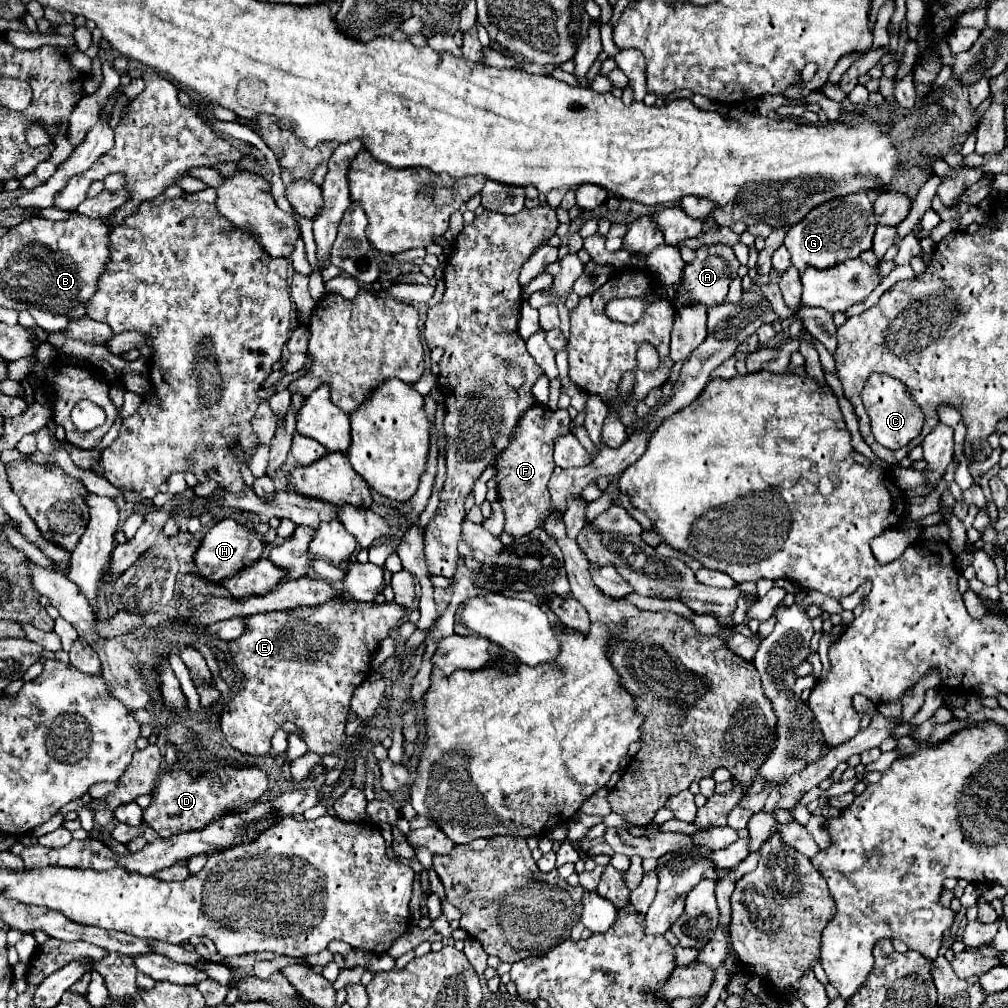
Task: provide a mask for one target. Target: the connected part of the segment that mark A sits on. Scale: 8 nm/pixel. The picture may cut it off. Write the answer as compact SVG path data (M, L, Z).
M711 244L711 246L701 246L695 250L695 260L685 264L683 270L683 280L679 284L679 288L683 288L685 292L685 300L687 304L703 304L705 308L723 304L727 298L727 288L729 282L733 278L737 278L737 268L739 268L739 260L733 252L729 252L729 248L725 244Z

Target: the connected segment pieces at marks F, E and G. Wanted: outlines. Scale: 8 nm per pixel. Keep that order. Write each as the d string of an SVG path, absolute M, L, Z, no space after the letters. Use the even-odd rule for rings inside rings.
M535 404L531 406L525 416L517 424L515 440L509 444L509 448L501 454L497 462L497 492L499 502L505 512L505 532L513 538L521 538L535 528L541 528L545 522L545 516L549 516L551 496L549 496L549 478L553 474L555 462L553 462L553 442L569 432L571 416L567 410L549 410L547 406Z
M331 598L319 606L299 606L299 608L289 608L289 610L275 610L275 612L265 612L265 614L255 614L255 616L249 616L247 618L247 628L245 632L237 638L237 640L231 640L229 642L229 650L233 654L233 662L237 664L237 670L243 672L245 676L245 684L243 688L227 702L223 714L221 714L221 728L223 728L223 734L227 738L227 742L243 752L243 754L251 754L251 756L263 756L267 754L267 750L271 748L271 738L273 734L283 728L285 722L293 722L301 732L303 732L303 742L309 746L309 752L315 752L319 754L321 758L323 756L329 756L329 754L339 754L347 742L347 734L345 734L345 726L347 726L347 716L349 716L349 710L351 710L351 698L353 698L353 692L357 686L361 686L367 676L369 676L369 670L371 670L371 660L375 656L375 652L379 650L379 640L387 638L395 628L399 628L399 624L403 622L403 618L407 616L407 608L397 604L395 600L393 602L383 602L383 604L377 604L377 602L355 602L355 600L345 600L345 598Z
M853 194L837 198L833 202L825 202L811 210L805 216L805 220L795 224L787 232L785 246L791 254L793 266L799 272L803 272L805 266L829 268L849 258L857 258L861 252L871 248L873 234L875 234L875 216L871 200L867 198L867 194Z

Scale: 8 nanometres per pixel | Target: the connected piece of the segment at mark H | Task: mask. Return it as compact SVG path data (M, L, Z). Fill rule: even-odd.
M225 518L221 522L217 522L203 538L201 538L201 546L193 556L193 572L205 576L211 582L219 582L225 580L227 576L237 574L243 566L253 564L255 560L261 558L263 550L267 548L267 544L263 542L263 536L259 536L255 530L247 528L245 524L239 524L231 518Z

